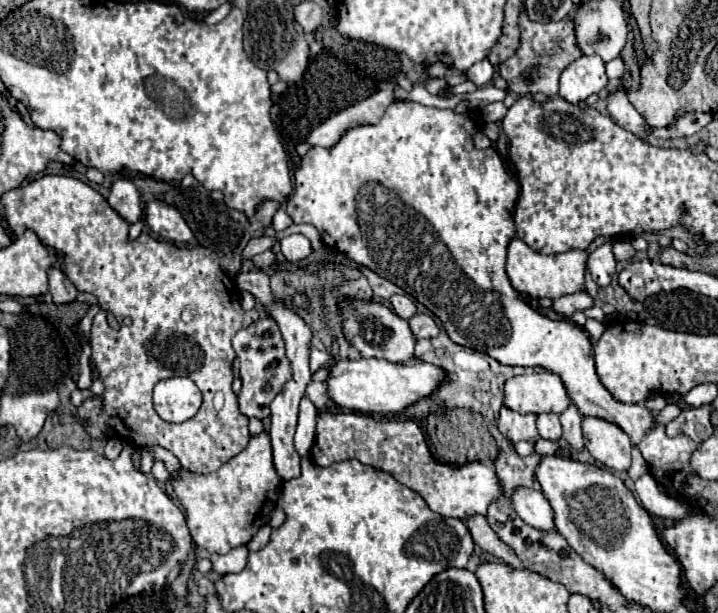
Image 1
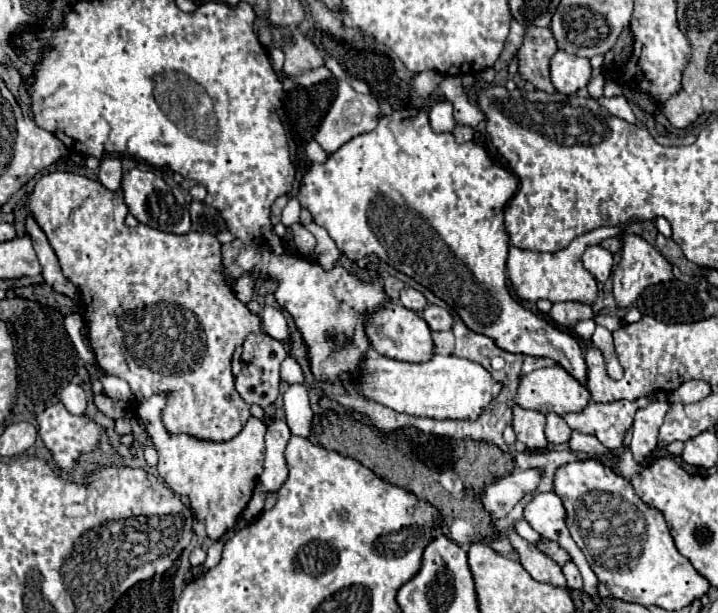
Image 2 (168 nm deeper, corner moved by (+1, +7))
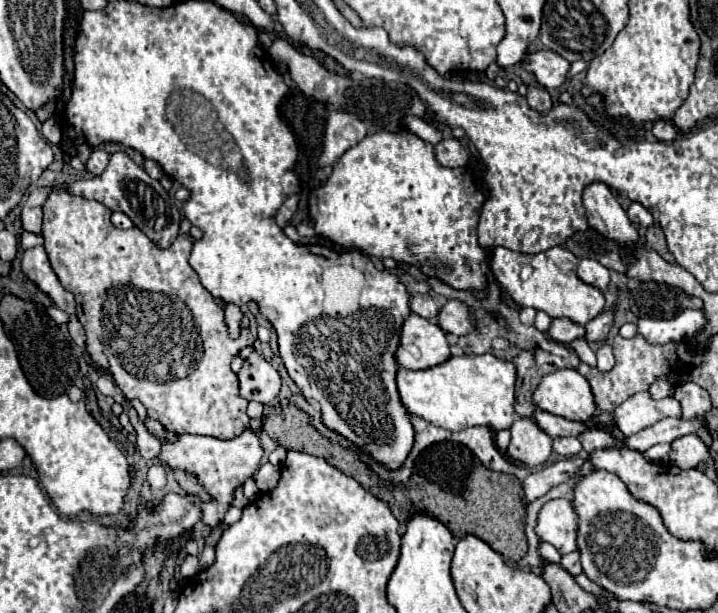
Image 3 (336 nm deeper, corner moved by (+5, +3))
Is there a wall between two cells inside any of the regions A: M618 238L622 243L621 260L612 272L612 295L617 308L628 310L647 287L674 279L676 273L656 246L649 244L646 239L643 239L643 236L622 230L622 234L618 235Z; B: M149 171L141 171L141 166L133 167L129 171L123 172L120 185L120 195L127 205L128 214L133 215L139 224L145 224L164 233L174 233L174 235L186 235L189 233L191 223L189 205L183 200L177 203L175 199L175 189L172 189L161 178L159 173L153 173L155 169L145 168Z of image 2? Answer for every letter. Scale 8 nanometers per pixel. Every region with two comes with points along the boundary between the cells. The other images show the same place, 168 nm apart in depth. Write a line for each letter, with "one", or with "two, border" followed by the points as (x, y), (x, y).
A: one
B: one

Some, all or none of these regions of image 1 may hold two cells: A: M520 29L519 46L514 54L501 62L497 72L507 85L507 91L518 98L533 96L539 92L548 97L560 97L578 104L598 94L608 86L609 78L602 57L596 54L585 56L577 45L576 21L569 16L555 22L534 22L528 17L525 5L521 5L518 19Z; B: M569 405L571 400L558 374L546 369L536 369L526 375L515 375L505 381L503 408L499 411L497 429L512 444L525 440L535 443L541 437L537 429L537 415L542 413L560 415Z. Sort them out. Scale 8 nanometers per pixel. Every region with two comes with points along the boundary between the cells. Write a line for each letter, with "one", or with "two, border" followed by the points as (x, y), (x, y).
A: two, border (583, 55), (578, 57), (559, 76), (558, 95)
B: two, border (503, 407), (509, 407), (521, 413), (531, 412), (536, 415)

